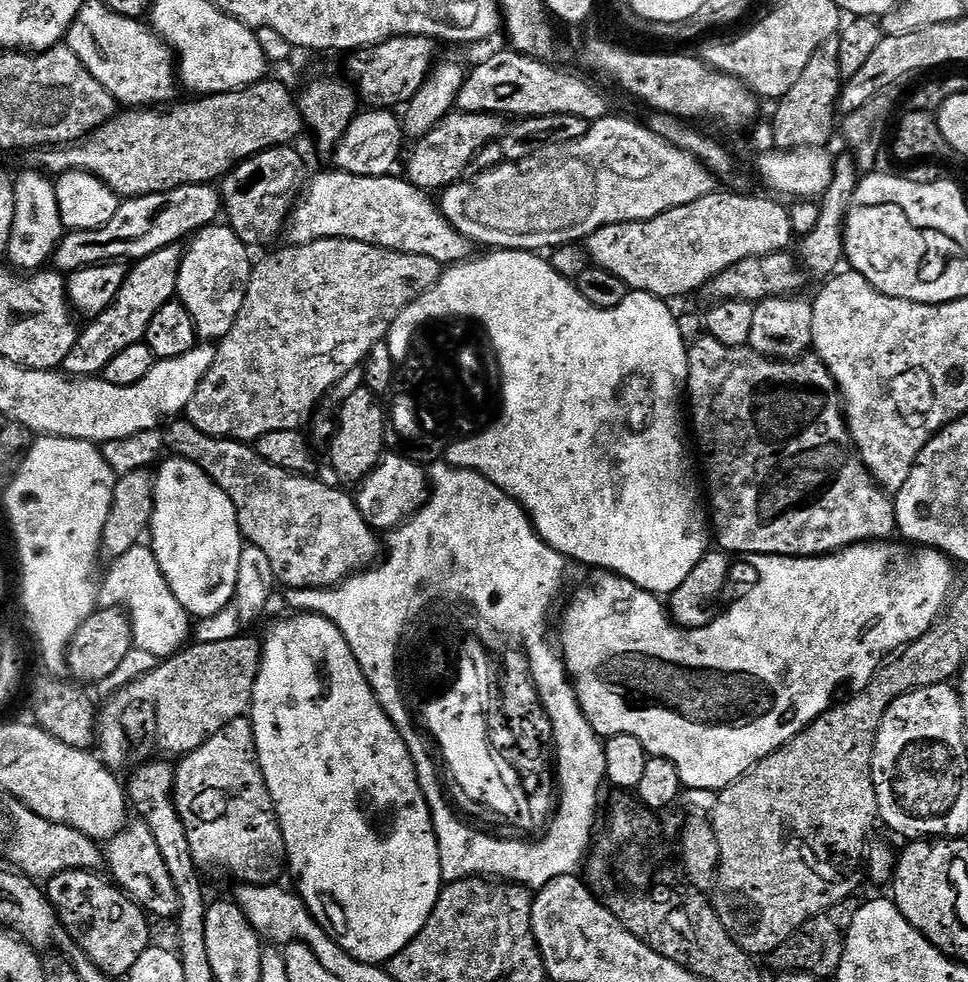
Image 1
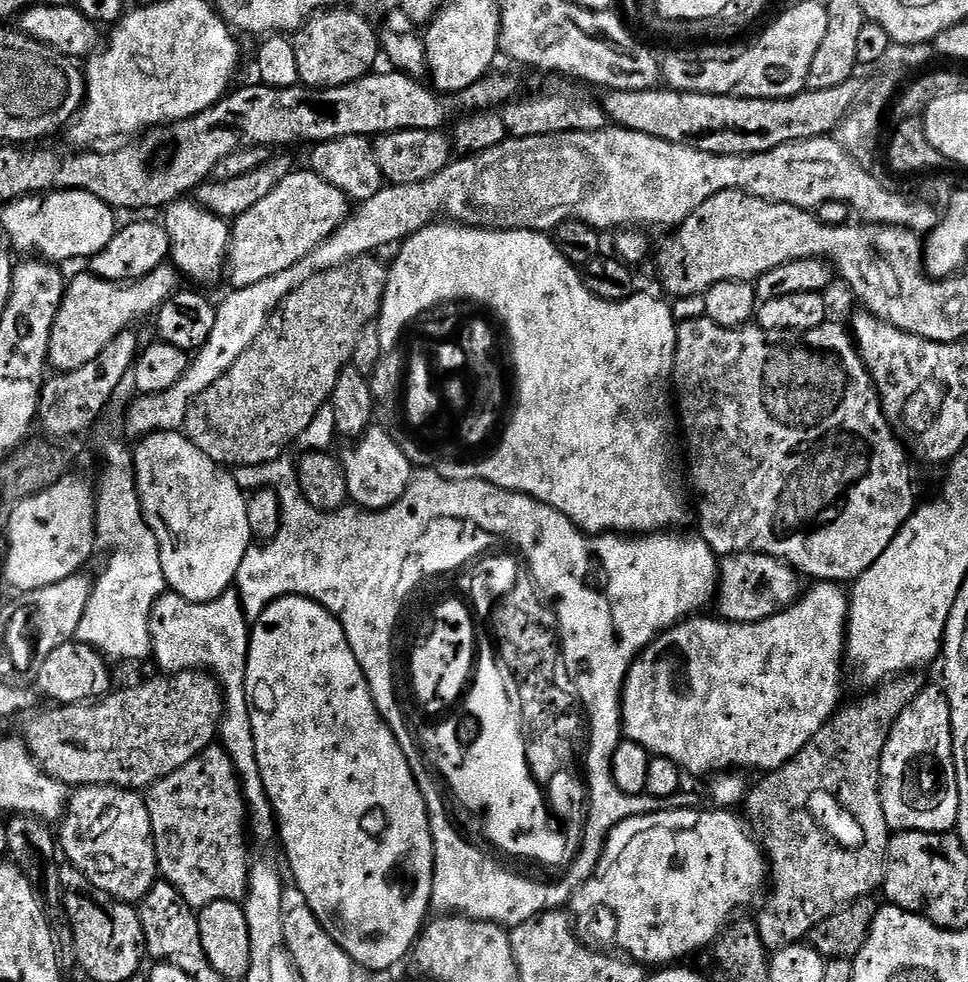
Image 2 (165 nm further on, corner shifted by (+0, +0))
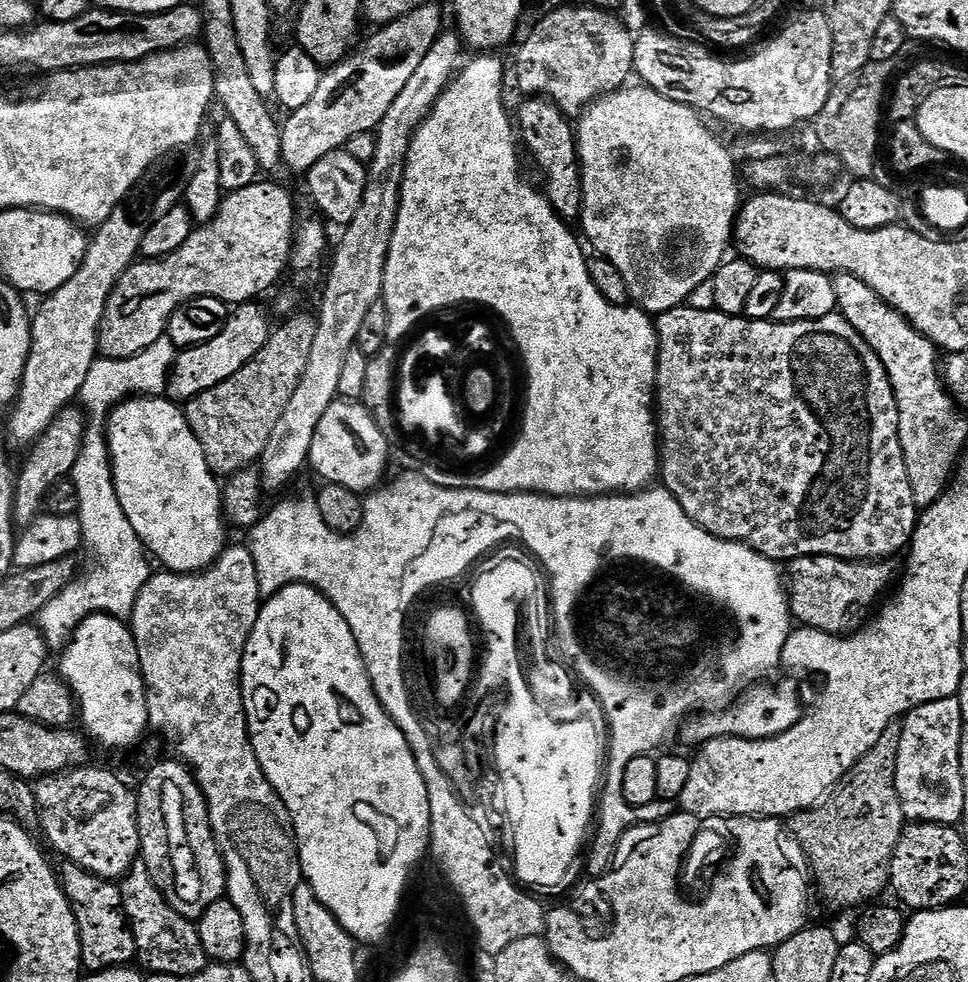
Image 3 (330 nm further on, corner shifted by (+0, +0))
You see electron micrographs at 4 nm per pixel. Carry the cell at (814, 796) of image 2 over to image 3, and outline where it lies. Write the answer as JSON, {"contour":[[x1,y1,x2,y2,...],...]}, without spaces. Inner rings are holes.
{"contour":[[899,723,886,726,882,738,878,738,876,745,860,759,850,779,831,799,807,812,798,812,791,817,791,835,803,848,811,875,814,880,816,875,816,880,820,883,821,894,836,908,856,908,863,900,872,900,883,888,889,887,892,855,906,827,904,821,906,805,900,801,896,789,896,759,901,738,902,727]]}

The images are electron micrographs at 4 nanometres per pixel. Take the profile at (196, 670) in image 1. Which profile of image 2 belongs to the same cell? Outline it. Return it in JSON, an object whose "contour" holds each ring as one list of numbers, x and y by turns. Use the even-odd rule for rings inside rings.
{"contour":[[203,671,174,672,171,674,156,674,153,680,144,680,133,688,113,690,107,696,87,704,62,704,48,706,45,712,37,711,31,717,32,721,24,728,22,739,27,744,33,759,40,765,42,771,52,779,69,786,87,786,89,784,115,784,117,788,131,788,133,790,147,790,160,779,166,778,179,767,184,767,192,758,214,744,220,731,220,722,224,719,224,689,215,676]]}

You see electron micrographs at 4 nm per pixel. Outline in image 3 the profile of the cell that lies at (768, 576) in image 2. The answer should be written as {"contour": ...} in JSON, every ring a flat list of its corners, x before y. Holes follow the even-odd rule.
{"contour":[[830,555,800,556,789,561,787,568,789,606,793,619,803,627,818,629,828,635,841,635,851,629,850,624,859,625,860,618,865,619,873,611,885,586,892,584,884,561,842,560]]}

